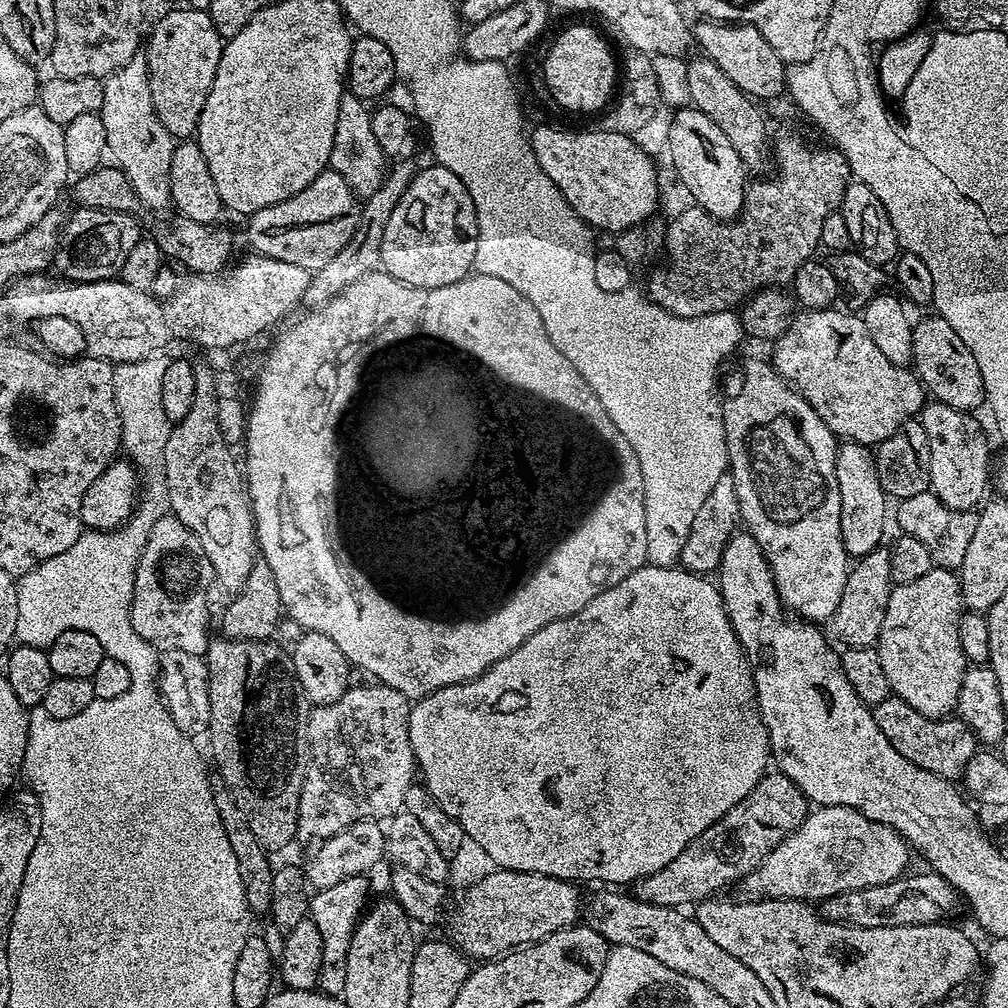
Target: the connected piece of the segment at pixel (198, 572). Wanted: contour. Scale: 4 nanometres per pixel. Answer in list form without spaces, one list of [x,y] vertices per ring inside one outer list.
[[[162,514],[154,522],[146,546],[140,555],[134,578],[132,621],[138,634],[151,640],[157,649],[172,648],[204,656],[208,636],[208,595],[217,583],[214,566],[202,550],[202,542],[176,515]]]

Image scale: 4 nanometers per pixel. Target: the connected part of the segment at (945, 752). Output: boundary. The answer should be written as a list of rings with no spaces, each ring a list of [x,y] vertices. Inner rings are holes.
[[[889,694],[884,700],[871,705],[874,722],[878,722],[878,730],[886,734],[886,742],[902,754],[914,766],[922,770],[930,770],[930,774],[938,774],[943,780],[955,781],[963,775],[966,762],[978,751],[976,735],[959,720],[959,718],[941,718],[935,720],[926,714],[918,714],[914,706],[910,706],[895,694]]]

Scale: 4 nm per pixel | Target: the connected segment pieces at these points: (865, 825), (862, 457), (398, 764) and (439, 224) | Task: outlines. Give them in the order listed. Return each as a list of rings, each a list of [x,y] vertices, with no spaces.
[[[816,806],[743,877],[743,895],[764,900],[821,902],[844,891],[874,887],[903,877],[908,852],[908,841],[888,824],[871,820],[846,806]]]
[[[845,439],[836,449],[832,478],[840,495],[840,533],[849,557],[859,558],[877,547],[884,528],[884,499],[873,453],[856,440]]]
[[[381,682],[349,686],[336,702],[317,704],[308,713],[308,777],[300,799],[299,835],[329,838],[353,821],[383,821],[404,807],[406,790],[414,782],[416,755],[410,746],[410,701],[396,688]]]
[[[439,166],[415,173],[390,214],[379,263],[391,276],[419,288],[450,286],[473,271],[478,250],[478,218],[470,190],[450,170]]]

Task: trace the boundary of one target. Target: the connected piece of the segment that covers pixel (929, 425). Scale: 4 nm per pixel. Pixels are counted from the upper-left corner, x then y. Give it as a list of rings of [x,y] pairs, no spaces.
[[[933,398],[920,409],[918,419],[926,434],[926,480],[928,476],[932,483],[930,490],[950,510],[979,505],[985,499],[984,487],[990,484],[990,468],[986,466],[984,440],[979,430],[968,424],[969,417],[965,413]]]

